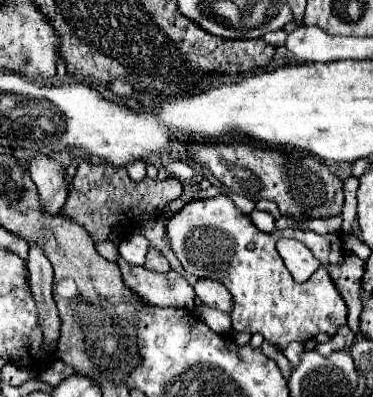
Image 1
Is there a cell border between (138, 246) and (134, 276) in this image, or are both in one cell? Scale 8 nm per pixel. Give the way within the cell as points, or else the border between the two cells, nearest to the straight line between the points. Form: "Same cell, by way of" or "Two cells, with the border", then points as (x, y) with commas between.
Two cells, with the border (120, 256), (123, 257), (123, 259), (125, 259), (125, 261), (127, 261), (127, 263), (130, 263), (131, 265), (143, 266)

